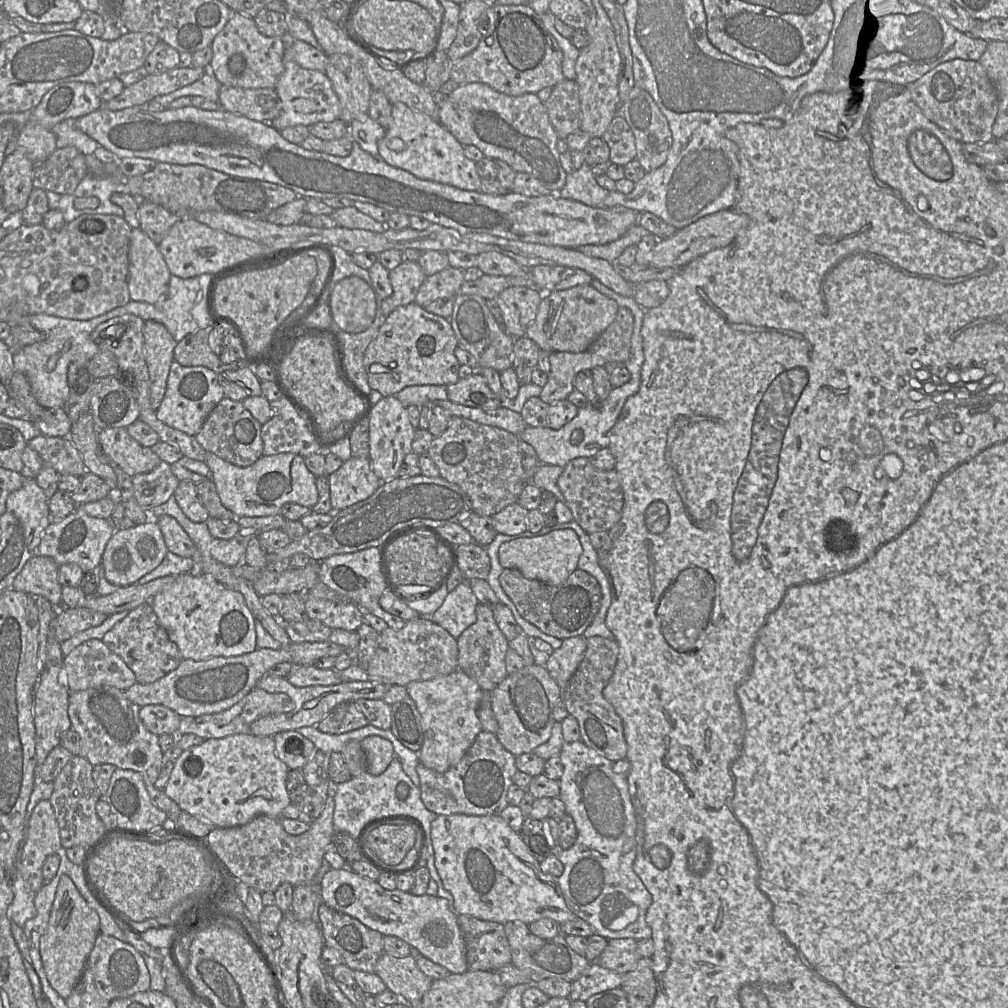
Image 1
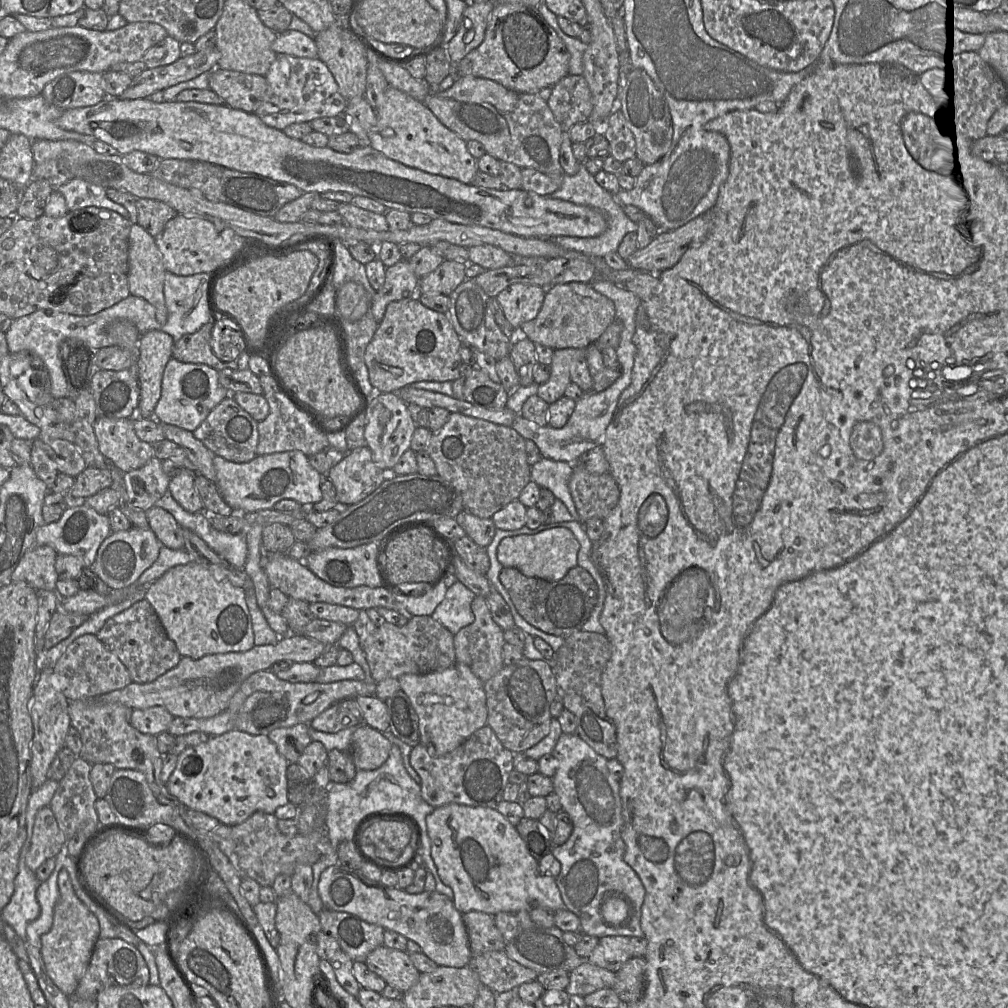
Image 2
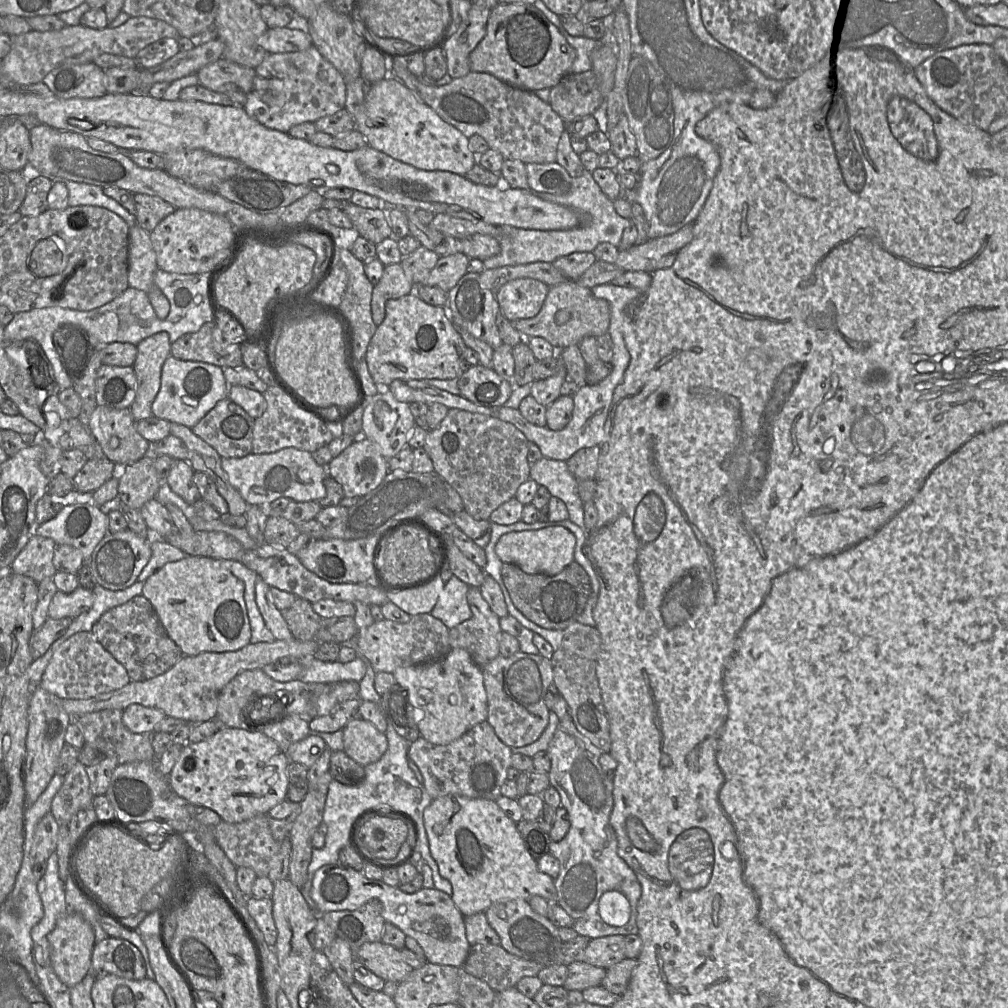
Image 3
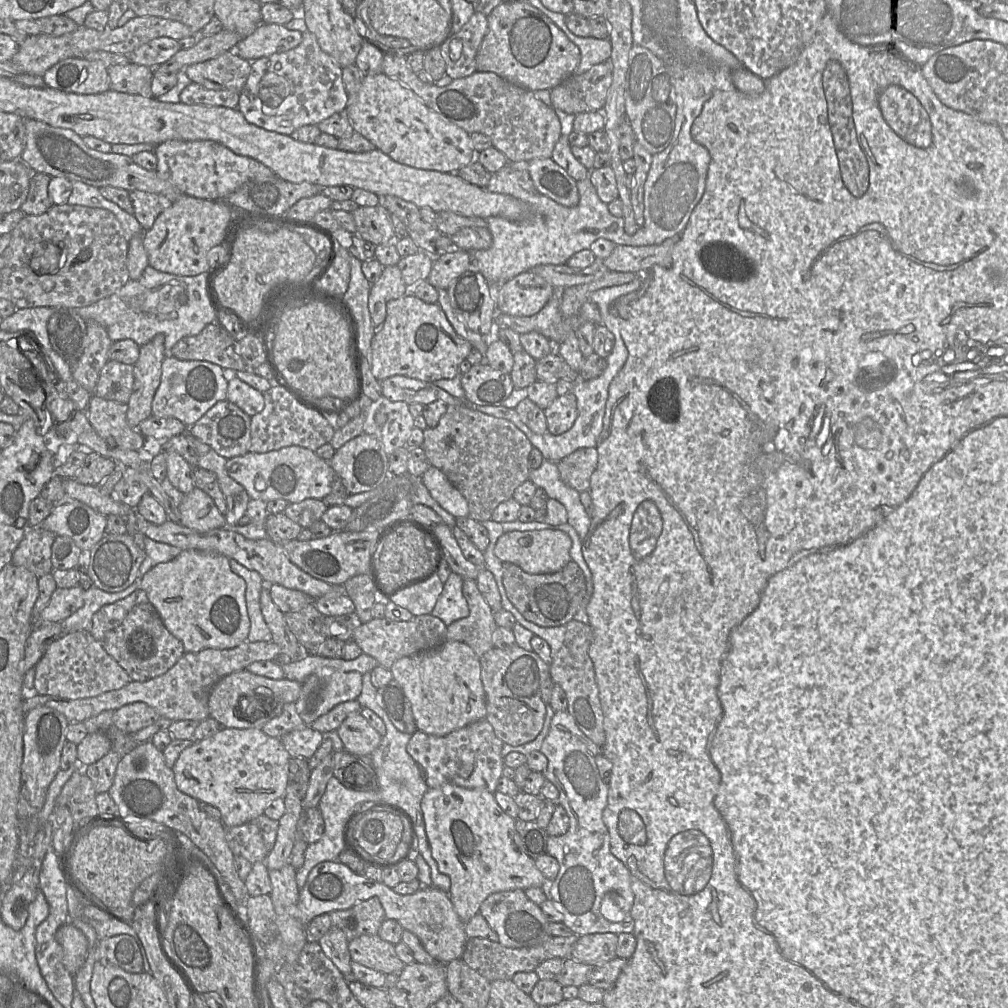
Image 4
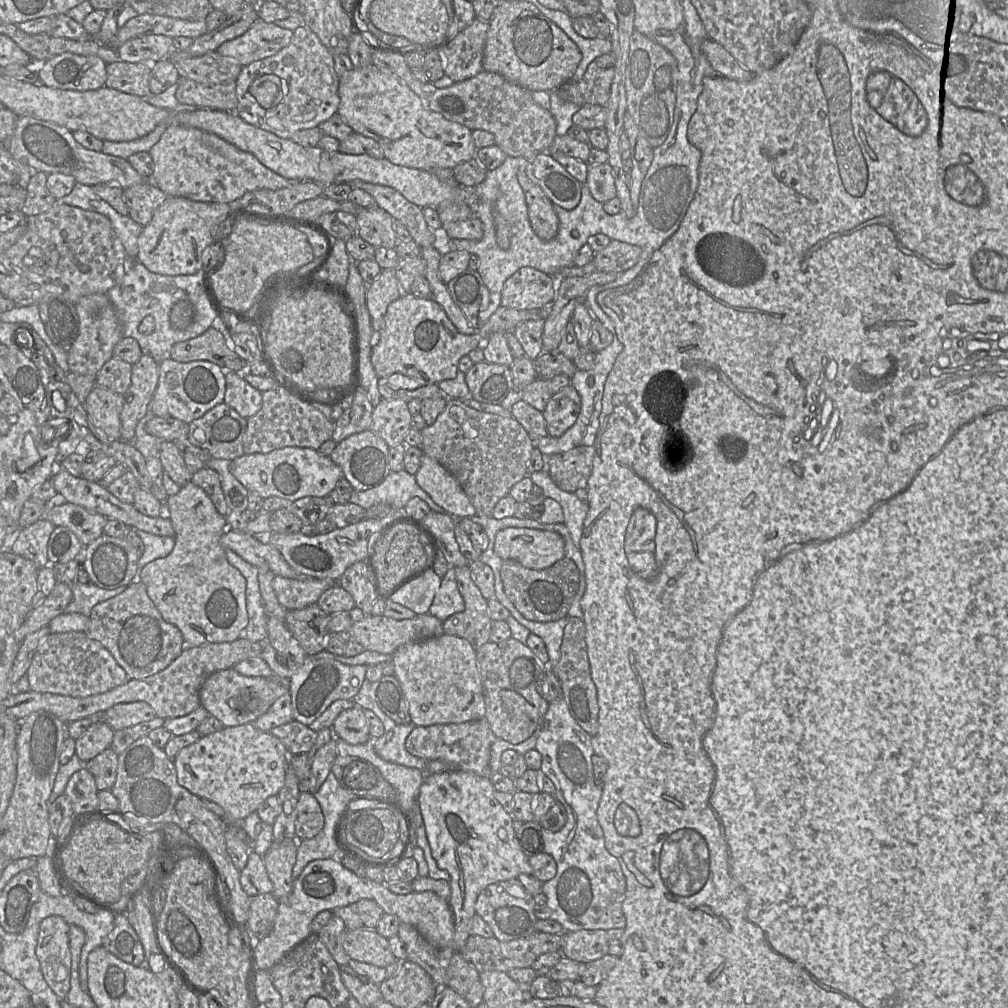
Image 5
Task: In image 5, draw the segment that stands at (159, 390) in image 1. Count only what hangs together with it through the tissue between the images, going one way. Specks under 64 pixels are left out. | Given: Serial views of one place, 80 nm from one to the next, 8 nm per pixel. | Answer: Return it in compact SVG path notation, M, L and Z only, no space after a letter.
M142 354L132 365L131 384L123 394L120 412L120 440L134 442L135 428L147 411L159 382L159 363L149 354Z

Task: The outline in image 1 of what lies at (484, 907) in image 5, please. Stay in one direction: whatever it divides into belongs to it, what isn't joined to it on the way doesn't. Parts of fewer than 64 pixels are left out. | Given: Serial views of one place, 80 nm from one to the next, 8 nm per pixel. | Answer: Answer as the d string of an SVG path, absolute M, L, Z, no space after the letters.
M518 920L505 923L504 930L511 949L512 964L528 975L532 983L547 978L573 982L591 965L587 958L571 949L562 932L554 938L543 939L532 934L528 924Z

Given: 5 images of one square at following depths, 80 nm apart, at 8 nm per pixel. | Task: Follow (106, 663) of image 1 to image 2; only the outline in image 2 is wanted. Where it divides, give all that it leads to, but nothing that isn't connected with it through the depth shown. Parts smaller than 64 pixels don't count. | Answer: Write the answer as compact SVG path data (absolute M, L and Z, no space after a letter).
M94 634L75 639L52 668L51 685L62 692L69 701L94 699L119 690L132 682L129 671L116 654L110 651Z

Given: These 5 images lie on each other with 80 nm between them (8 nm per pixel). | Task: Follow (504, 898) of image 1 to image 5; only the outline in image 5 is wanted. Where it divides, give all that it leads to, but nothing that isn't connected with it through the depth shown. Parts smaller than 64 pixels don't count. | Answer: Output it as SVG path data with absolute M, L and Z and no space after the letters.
M446 771L427 775L420 787L418 804L424 820L432 855L440 869L450 874L449 905L454 915L453 948L460 951L470 936L470 922L476 914L475 904L480 892L488 885L517 879L520 874L532 874L529 858L521 850L515 837L514 819L495 798L495 789L489 778L466 771Z

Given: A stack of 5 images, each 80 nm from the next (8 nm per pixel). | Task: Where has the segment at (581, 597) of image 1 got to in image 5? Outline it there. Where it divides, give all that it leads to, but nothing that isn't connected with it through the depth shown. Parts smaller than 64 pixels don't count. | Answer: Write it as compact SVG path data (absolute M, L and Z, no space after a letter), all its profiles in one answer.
M564 556L543 570L529 569L515 560L503 560L500 571L506 596L524 618L549 622L569 617L568 610L579 588L579 569L575 562Z

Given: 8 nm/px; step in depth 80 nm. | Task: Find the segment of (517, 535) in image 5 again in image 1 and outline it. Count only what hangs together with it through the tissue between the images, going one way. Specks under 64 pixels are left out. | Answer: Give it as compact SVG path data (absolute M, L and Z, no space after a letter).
M560 529L542 536L524 537L504 542L500 545L498 554L499 562L504 569L517 569L528 579L558 586L564 583L574 570L578 569L582 545L574 530Z

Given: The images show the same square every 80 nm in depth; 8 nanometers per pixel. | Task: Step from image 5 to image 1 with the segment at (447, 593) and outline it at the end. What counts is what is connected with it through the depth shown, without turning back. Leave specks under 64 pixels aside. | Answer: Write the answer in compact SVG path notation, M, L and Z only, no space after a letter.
M463 581L447 594L443 604L430 616L430 619L458 639L469 626L476 622L478 603L469 583Z

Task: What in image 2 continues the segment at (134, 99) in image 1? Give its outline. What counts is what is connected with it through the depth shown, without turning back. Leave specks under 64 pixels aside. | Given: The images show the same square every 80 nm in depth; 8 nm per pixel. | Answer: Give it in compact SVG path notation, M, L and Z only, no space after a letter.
M214 47L180 57L169 65L146 69L133 77L129 87L118 98L126 100L148 98L156 91L191 80L206 71L213 71L217 68L219 59L220 52Z

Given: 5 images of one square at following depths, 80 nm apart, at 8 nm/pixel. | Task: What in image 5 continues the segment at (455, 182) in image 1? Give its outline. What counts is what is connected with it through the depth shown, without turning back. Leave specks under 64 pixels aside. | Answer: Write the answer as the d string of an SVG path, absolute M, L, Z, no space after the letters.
M373 63L366 67L354 67L344 73L339 78L338 95L339 116L354 132L375 140L384 151L384 157L393 164L425 171L434 171L437 168L453 170L458 164L476 156L477 149L469 128L428 109L403 80L390 71L383 71Z

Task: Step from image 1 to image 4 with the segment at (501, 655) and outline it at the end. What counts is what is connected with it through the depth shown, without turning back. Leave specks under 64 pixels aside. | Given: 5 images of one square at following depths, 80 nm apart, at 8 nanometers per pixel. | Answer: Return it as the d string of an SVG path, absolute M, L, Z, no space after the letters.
M464 579L462 592L468 604L469 615L447 626L446 639L467 644L481 657L494 647L493 632L498 626L494 613L480 593L475 580Z

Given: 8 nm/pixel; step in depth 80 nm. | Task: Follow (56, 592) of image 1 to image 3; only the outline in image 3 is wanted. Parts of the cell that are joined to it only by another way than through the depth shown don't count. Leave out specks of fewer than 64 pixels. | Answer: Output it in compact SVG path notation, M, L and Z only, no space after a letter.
M33 533L10 568L13 573L32 578L36 583L53 578L57 570L53 564L55 547L51 539Z

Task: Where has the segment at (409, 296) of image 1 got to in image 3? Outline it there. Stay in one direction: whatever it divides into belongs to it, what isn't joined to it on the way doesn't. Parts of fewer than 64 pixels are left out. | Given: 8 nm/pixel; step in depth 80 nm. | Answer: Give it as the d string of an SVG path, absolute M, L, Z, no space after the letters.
M399 264L384 267L380 281L373 287L371 298L371 314L374 324L378 327L385 318L385 304L389 299L398 299L415 290Z

